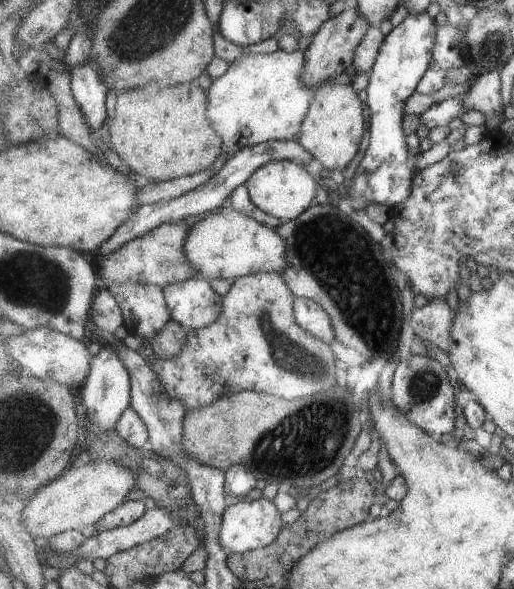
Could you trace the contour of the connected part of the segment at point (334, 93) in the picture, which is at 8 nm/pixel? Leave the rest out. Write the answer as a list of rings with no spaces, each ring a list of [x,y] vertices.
[[[332,81],[326,83],[326,87],[319,91],[315,97],[312,109],[308,119],[304,122],[302,137],[300,141],[304,147],[309,149],[310,153],[324,165],[325,173],[332,171],[340,171],[347,169],[349,163],[357,160],[363,154],[366,144],[363,142],[367,134],[367,119],[365,119],[365,105],[363,99],[359,97],[359,93],[355,90],[353,84],[333,84]]]

